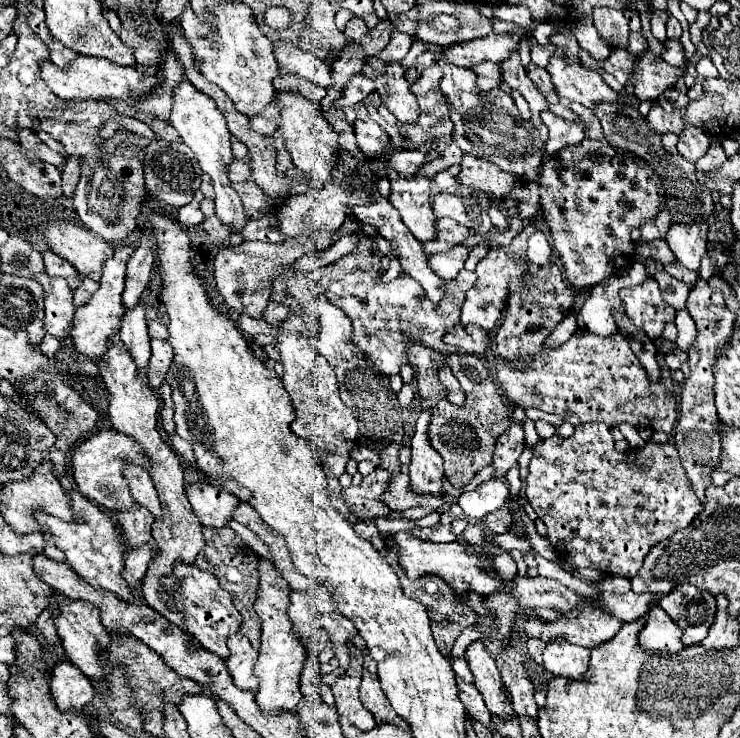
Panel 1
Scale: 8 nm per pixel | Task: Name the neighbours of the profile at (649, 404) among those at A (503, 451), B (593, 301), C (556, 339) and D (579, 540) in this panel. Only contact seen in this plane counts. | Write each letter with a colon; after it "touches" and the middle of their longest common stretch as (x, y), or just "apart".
A: touches (519, 407)
B: touches (596, 333)
C: touches (562, 343)
D: touches (594, 422)

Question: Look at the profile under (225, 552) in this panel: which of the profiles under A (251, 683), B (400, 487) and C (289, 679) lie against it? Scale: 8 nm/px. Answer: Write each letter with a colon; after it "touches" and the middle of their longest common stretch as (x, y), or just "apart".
A: touches (248, 640)
B: apart
C: touches (253, 604)

